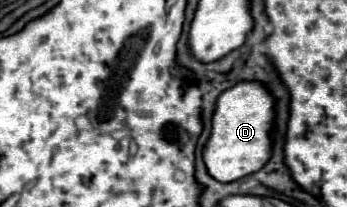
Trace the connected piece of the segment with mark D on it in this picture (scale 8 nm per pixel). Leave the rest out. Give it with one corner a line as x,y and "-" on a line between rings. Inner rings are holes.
257,80
237,82
217,98
211,136
203,148
203,160
215,180
233,182
245,178
269,162
273,148
273,104
273,94

